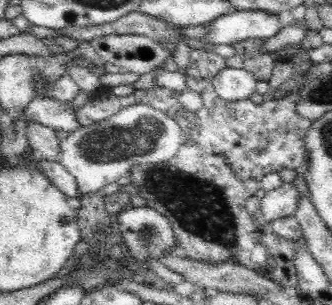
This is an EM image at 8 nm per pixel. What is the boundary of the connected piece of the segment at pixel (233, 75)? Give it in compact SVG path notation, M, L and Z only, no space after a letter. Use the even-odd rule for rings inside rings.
M226 65L213 77L212 85L221 99L241 101L253 93L256 80L245 68L235 69Z

